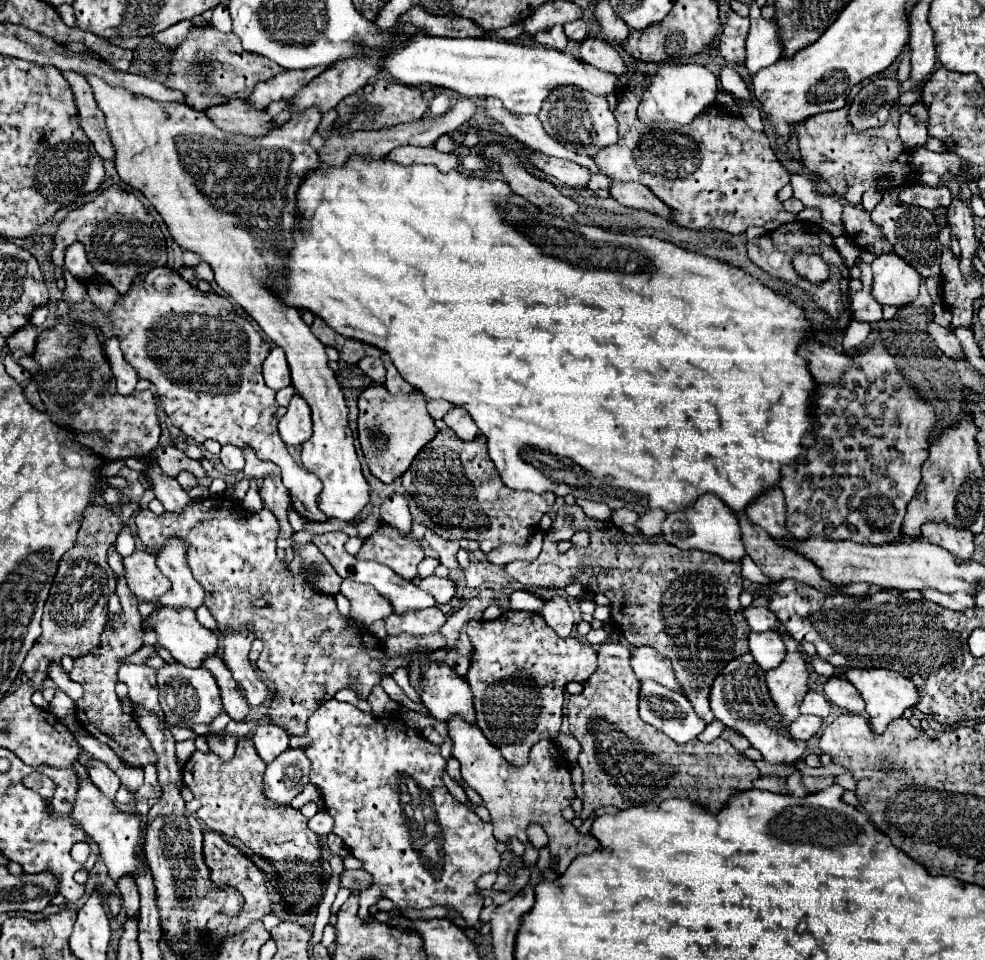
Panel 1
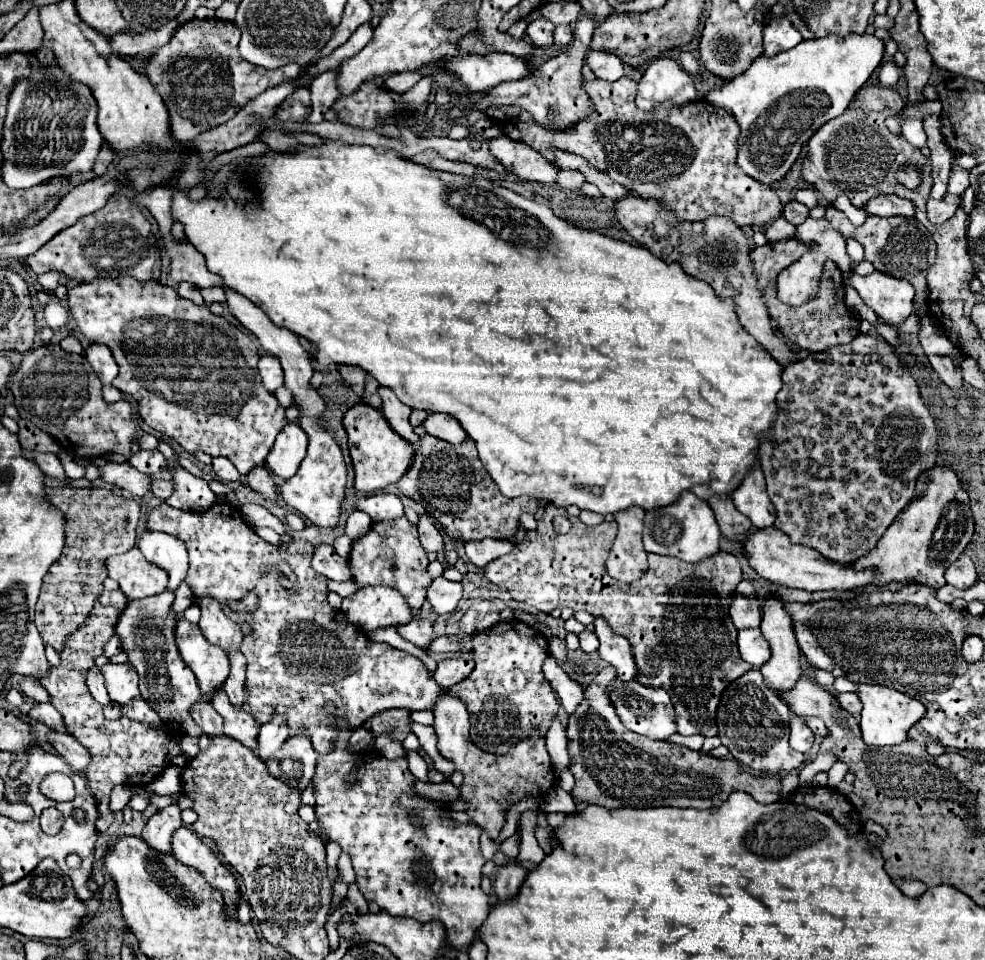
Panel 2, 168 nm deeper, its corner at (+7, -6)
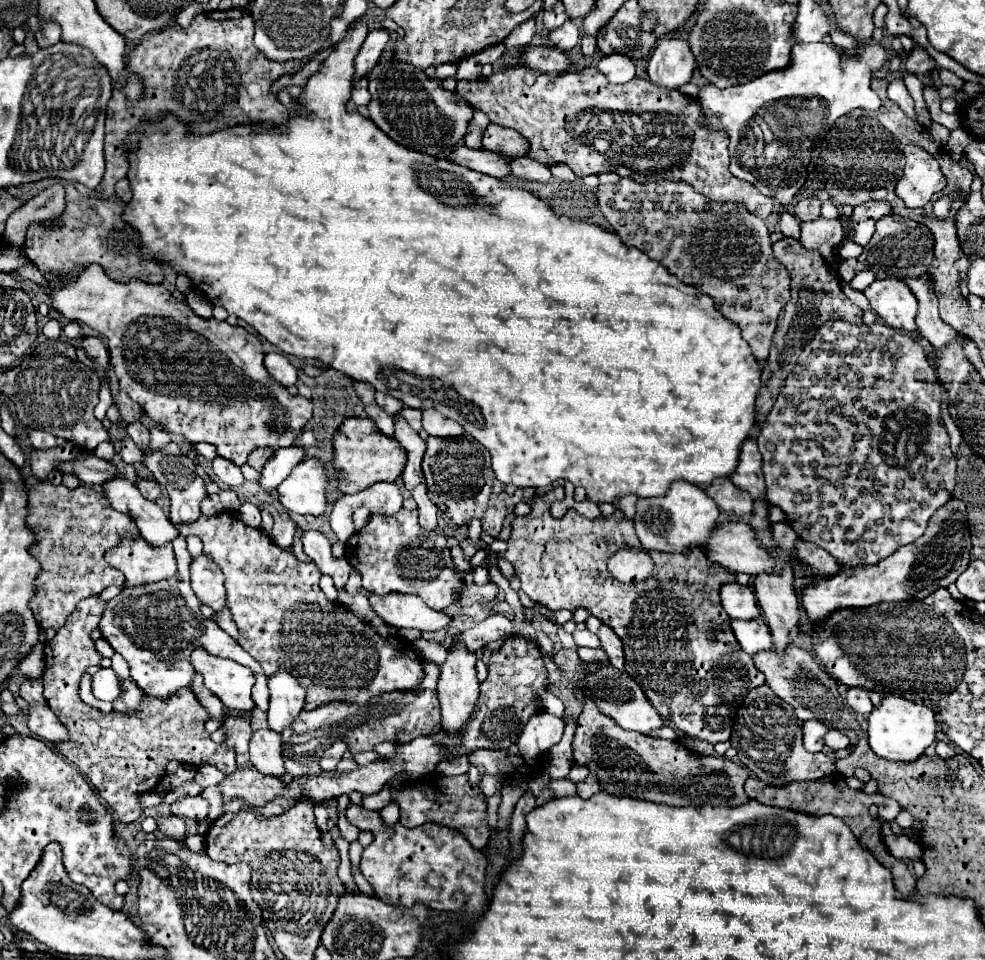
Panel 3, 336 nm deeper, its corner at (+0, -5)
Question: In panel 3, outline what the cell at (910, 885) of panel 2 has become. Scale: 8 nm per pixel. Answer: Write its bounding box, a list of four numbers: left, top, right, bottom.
[746,772,916,896]

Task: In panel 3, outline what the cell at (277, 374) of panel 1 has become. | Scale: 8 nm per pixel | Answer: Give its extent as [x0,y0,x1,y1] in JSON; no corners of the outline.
[264,352,298,386]

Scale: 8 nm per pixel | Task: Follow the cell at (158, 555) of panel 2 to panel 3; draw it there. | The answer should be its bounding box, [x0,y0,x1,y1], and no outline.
[102,476,178,546]

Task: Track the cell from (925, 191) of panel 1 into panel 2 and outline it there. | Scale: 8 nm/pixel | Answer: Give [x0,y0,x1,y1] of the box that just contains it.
[865,195,915,217]

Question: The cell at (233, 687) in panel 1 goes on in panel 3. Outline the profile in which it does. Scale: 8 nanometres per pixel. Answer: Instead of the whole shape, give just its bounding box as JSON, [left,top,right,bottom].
[250,730,286,778]

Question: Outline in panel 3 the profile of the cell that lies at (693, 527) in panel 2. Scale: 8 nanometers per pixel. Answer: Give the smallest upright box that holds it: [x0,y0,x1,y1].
[632,480,720,552]

